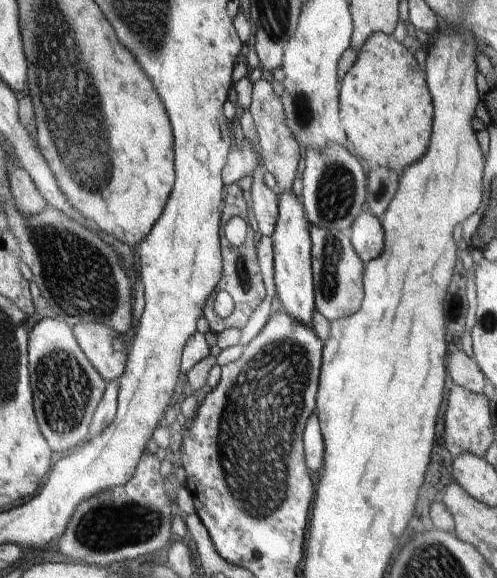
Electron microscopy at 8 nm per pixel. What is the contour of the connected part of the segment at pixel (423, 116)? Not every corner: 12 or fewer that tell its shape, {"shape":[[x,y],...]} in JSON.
{"shape":[[371,34],[339,82],[357,158],[401,170],[433,112],[415,56]]}

